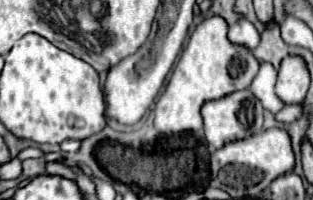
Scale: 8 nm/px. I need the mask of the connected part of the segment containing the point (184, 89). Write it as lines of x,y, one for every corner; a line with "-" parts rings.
208,16
196,24
188,38
188,44
172,70
166,90
154,108
154,126
162,134
176,134
184,130
200,130
202,116
200,106
206,100
222,98
234,90
248,88
258,72
258,60
246,46
232,44
228,40
228,22
222,16

